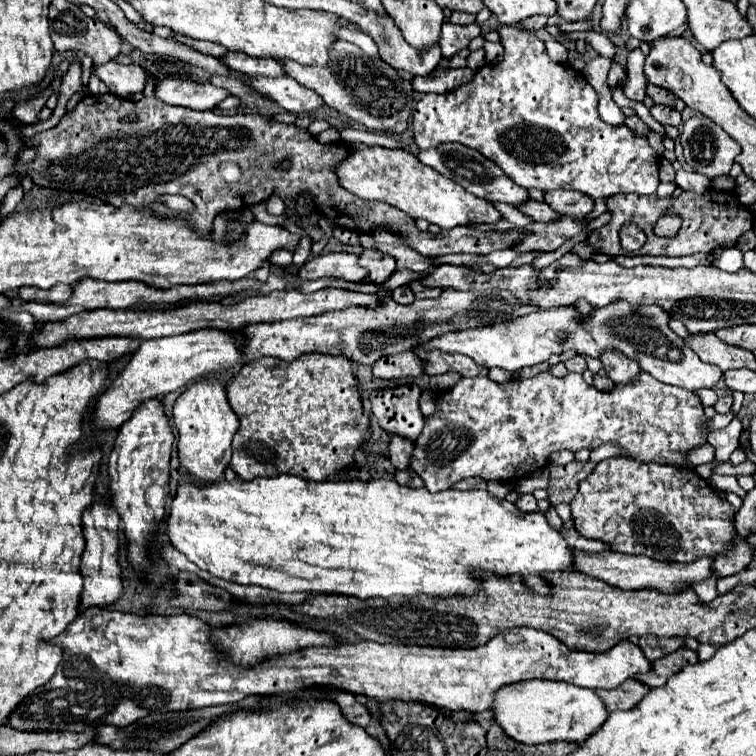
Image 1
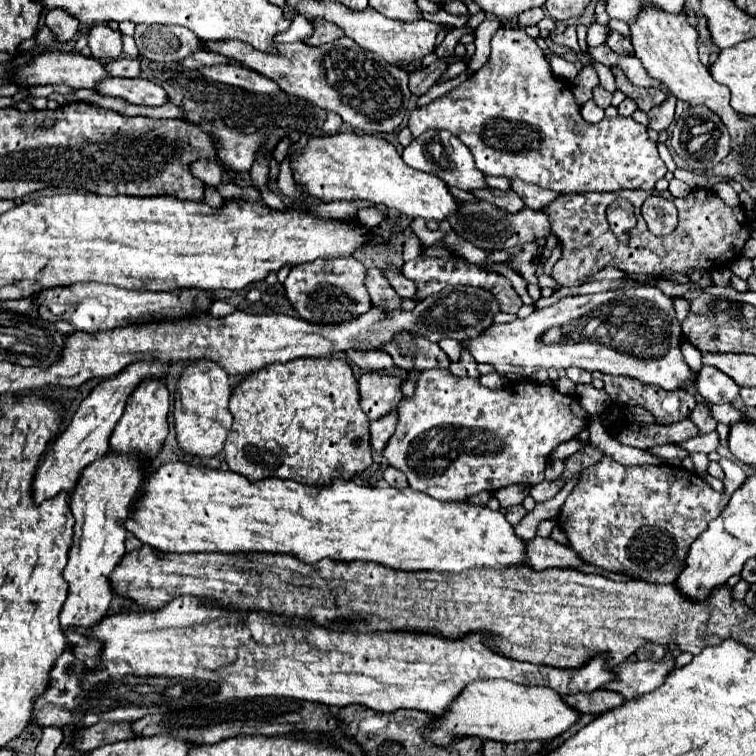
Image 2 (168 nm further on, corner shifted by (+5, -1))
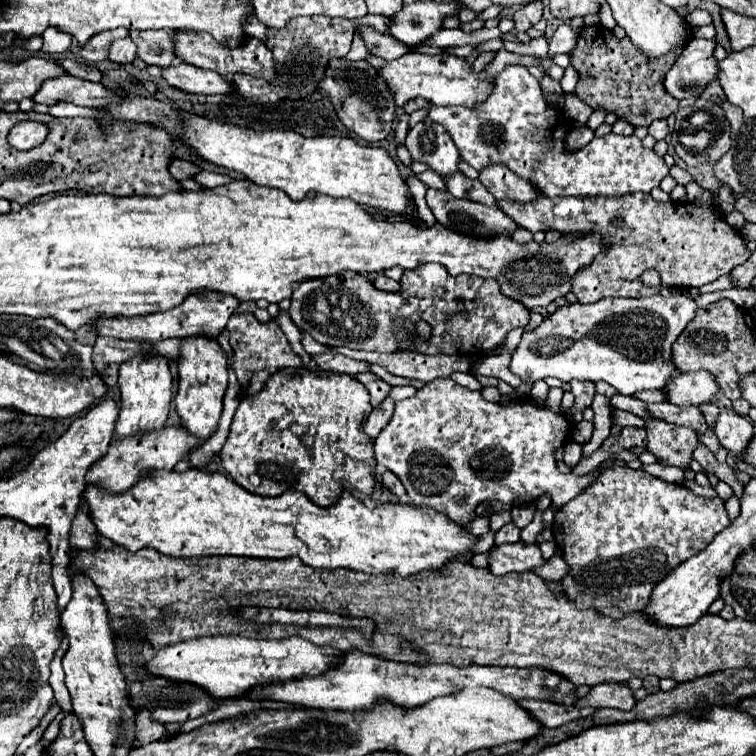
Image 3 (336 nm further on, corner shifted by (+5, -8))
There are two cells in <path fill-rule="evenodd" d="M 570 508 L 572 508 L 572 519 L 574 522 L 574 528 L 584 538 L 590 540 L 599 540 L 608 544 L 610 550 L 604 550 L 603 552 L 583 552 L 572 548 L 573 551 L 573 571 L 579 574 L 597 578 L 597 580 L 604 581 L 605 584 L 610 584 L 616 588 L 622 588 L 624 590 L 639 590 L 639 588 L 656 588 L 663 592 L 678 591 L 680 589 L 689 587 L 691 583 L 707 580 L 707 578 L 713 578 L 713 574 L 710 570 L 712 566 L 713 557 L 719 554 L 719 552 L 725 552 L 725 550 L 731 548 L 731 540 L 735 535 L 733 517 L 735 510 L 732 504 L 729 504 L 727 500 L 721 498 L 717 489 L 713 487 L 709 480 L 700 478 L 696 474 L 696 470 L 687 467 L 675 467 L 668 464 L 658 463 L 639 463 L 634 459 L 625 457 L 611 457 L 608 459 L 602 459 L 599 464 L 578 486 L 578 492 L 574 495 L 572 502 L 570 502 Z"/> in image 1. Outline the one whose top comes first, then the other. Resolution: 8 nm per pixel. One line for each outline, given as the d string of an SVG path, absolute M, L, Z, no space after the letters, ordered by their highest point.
M626 456L602 459L599 464L596 464L594 470L580 482L578 492L574 495L572 502L570 502L570 508L572 508L571 520L574 521L574 528L584 538L604 542L604 544L610 546L610 550L613 552L621 552L633 556L646 556L659 562L690 564L701 557L714 557L719 552L725 552L725 550L731 548L731 540L735 535L733 523L735 510L732 504L721 498L717 493L717 489L709 483L709 480L700 478L696 474L696 470L691 469L691 467L683 469L683 467L675 467L668 464L639 463L639 461L627 458Z
M572 548L573 551L573 571L579 574L597 578L616 588L624 590L639 590L639 588L656 588L663 592L678 591L689 587L691 583L713 578L710 570L713 557L701 557L690 564L659 562L646 556L633 556L612 550L603 552L583 552Z

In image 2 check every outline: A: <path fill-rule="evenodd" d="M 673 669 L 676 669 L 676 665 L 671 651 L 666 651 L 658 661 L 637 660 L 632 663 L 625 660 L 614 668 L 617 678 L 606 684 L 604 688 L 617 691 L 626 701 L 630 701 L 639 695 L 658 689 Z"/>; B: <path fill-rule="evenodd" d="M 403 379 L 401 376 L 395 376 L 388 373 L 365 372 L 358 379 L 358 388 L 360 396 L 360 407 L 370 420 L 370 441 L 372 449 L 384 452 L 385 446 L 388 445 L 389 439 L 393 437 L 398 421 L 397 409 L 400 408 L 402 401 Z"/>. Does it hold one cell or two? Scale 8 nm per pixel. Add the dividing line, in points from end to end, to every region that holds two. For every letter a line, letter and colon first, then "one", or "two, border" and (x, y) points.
A: one
B: two, border (395, 412), (392, 411), (379, 419), (370, 421)

